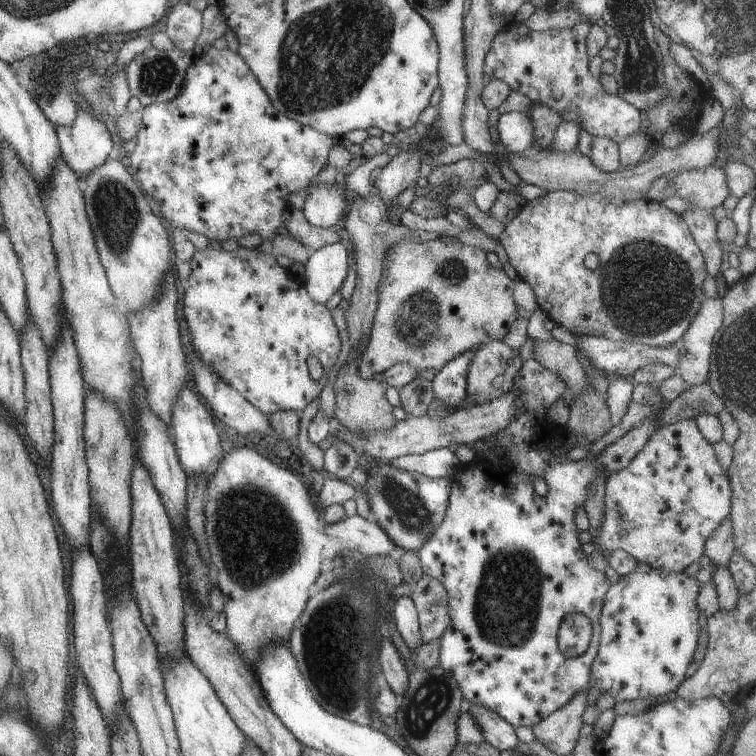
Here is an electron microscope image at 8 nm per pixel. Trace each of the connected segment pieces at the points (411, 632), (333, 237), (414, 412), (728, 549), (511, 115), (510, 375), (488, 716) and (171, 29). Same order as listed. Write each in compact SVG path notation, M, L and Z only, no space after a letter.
M407 595L401 596L396 599L392 609L391 614L400 636L402 636L410 650L417 649L423 643L414 601Z
M290 207L283 214L283 226L289 230L290 236L313 250L338 242L340 236L333 230L320 228L310 224L302 209Z
M418 376L399 389L401 406L408 416L421 417L427 414L428 407L435 398L432 385L432 381Z
M730 518L724 519L705 542L705 554L714 566L728 564L735 550L735 538Z
M513 111L500 115L497 126L502 145L512 152L533 146L533 126L528 115Z
M494 341L479 345L474 352L467 374L467 396L480 404L510 391L523 365L519 350Z
M467 704L466 707L476 721L476 724L481 728L484 740L488 741L500 752L514 748L517 742L520 741L516 737L515 726L499 717L493 710L474 704Z
M180 2L172 7L168 18L166 18L165 33L175 44L176 48L183 51L193 50L196 39L203 27L203 12L198 11L193 4Z

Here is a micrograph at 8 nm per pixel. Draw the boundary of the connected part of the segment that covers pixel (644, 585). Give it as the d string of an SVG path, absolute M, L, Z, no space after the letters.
M656 569L646 573L631 572L621 576L617 584L610 585L601 608L599 649L591 666L594 686L600 687L601 694L612 696L616 702L644 698L653 704L658 696L677 689L685 679L686 668L693 662L699 639L697 596L700 589L700 582L684 571L663 573Z

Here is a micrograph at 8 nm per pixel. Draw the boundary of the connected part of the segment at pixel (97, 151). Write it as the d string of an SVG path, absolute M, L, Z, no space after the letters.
M78 110L72 124L56 127L59 138L59 148L63 159L72 167L72 170L82 180L89 172L100 166L108 157L115 145L112 141L112 134L108 131L104 119L93 111Z

